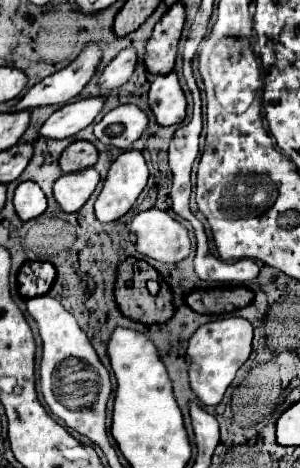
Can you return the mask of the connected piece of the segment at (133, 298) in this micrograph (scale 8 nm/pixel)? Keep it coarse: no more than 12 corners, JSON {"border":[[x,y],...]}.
{"border":[[127,257],[117,267],[115,301],[139,323],[165,323],[173,315],[171,289],[157,297],[145,283],[159,273]]}

